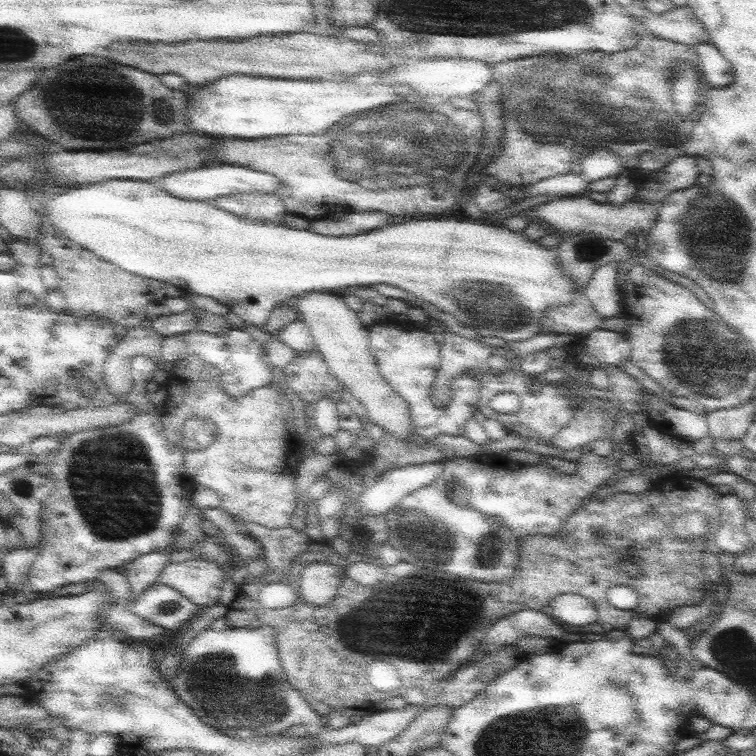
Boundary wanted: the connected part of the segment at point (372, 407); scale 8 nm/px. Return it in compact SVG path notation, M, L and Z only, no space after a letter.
M308 292L295 299L300 318L310 327L316 348L324 357L329 370L344 385L348 397L355 397L366 410L366 419L371 425L379 425L397 440L409 440L413 432L409 414L410 404L391 387L382 376L370 348L369 326L360 321L343 299L342 294Z

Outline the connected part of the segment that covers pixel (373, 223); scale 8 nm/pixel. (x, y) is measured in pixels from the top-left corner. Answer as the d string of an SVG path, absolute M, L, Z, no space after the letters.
M354 212L344 216L338 222L332 222L330 218L324 220L314 220L310 222L310 231L326 236L350 236L360 232L368 232L374 228L382 228L388 224L388 214L386 212Z

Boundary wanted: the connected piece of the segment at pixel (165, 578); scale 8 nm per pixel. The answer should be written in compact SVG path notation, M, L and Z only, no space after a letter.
M205 559L168 564L160 580L199 606L218 604L224 577L220 565Z

